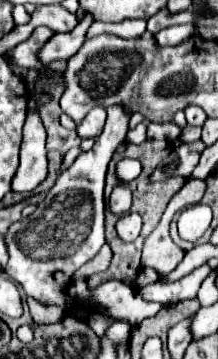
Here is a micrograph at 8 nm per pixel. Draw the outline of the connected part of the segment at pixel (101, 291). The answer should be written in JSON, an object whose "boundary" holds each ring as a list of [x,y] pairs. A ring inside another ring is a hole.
{"boundary":[[[72,281],[68,295],[72,295],[74,301],[92,301],[96,305],[104,305],[104,309],[96,311],[108,313],[116,319],[126,319],[130,323],[140,323],[142,319],[156,315],[164,307],[162,303],[144,301],[136,291],[120,281],[102,283],[94,291],[86,289],[86,281]]]}

